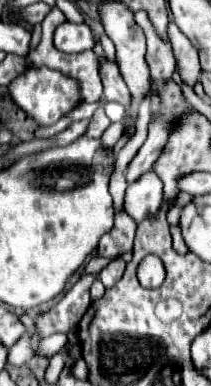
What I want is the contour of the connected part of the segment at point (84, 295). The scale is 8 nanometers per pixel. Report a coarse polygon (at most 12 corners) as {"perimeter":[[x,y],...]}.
{"perimeter":[[81,274],[65,296],[35,320],[41,338],[67,334],[91,304],[97,274]]}

